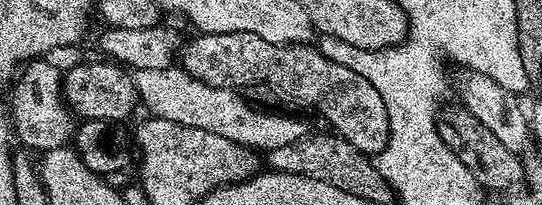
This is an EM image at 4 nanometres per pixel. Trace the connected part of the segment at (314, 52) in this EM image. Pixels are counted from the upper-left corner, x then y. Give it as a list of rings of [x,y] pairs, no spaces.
[[[202,32],[200,35],[197,35],[197,38],[194,39],[193,42],[190,43],[189,46],[186,44],[184,46],[185,49],[185,62],[183,62],[183,68],[190,75],[195,77],[198,80],[205,81],[211,87],[219,87],[219,88],[227,88],[234,89],[236,91],[244,90],[244,85],[253,85],[257,83],[257,81],[261,77],[265,77],[262,82],[262,86],[268,87],[269,89],[273,88],[275,92],[282,93],[283,96],[286,97],[289,101],[294,101],[297,105],[310,105],[311,108],[314,109],[317,113],[322,113],[323,116],[329,120],[328,128],[332,130],[332,132],[336,133],[337,136],[343,138],[345,141],[349,141],[353,146],[357,148],[360,153],[366,155],[376,155],[380,153],[381,149],[384,147],[386,140],[389,137],[389,127],[388,127],[388,115],[385,104],[383,103],[383,99],[379,95],[379,91],[375,91],[375,87],[372,85],[368,79],[361,76],[360,72],[357,72],[354,68],[348,69],[345,65],[340,65],[337,61],[328,61],[327,58],[324,57],[323,54],[320,53],[317,49],[312,49],[312,44],[302,43],[302,44],[289,44],[287,46],[284,45],[272,45],[269,42],[265,42],[262,38],[255,34],[251,33],[204,33]]]

